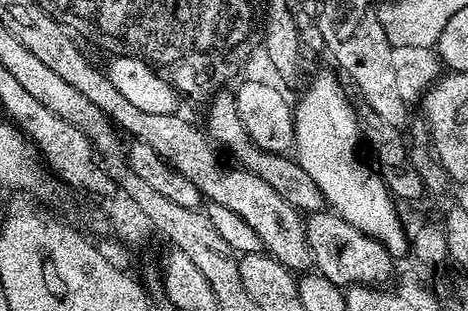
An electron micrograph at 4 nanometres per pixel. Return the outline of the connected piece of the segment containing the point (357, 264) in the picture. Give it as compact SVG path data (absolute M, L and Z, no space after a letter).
M324 208L307 213L304 221L313 269L332 280L332 284L349 288L359 284L377 287L379 284L389 283L386 281L394 274L396 258L386 251L382 242L352 228L348 220Z

